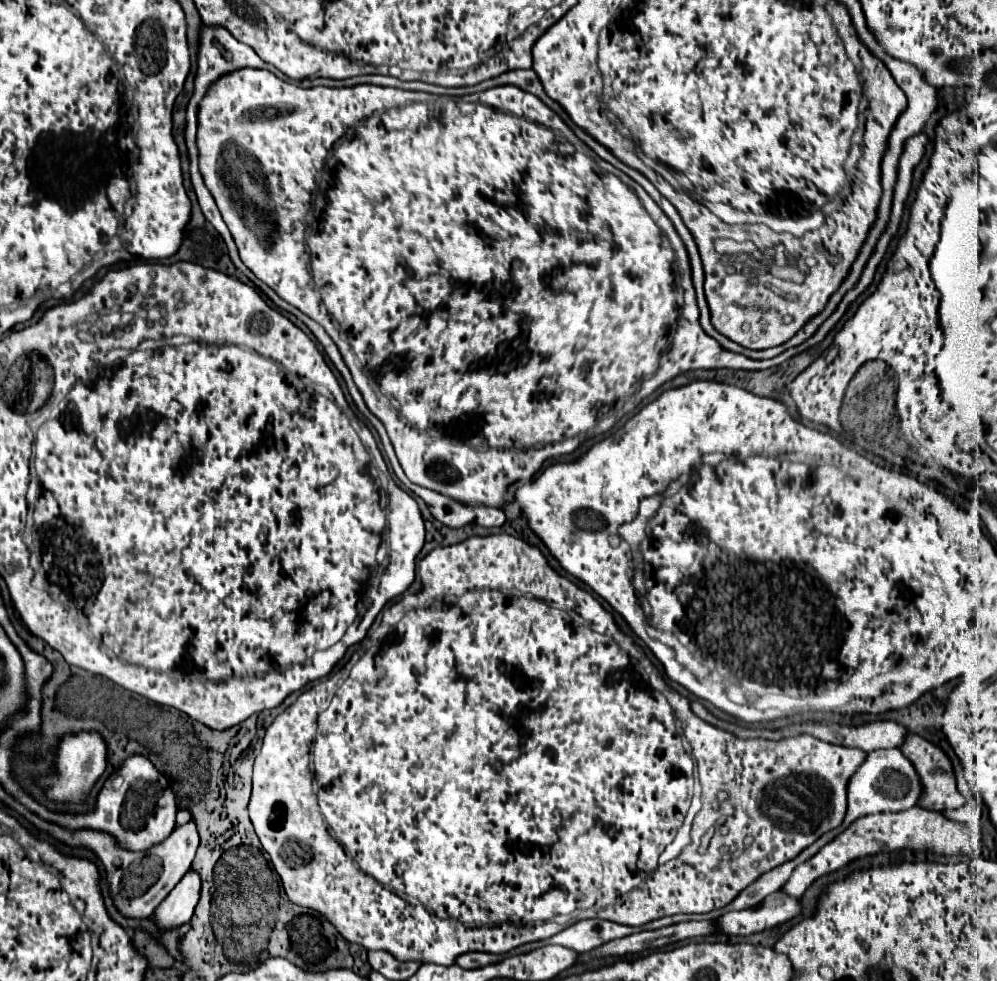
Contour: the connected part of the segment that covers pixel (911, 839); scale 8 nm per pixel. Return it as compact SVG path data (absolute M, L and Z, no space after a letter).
M912 806L902 812L868 814L864 818L854 820L854 824L850 828L846 828L842 834L838 834L818 854L814 854L810 860L802 862L796 868L796 872L792 872L790 880L782 886L782 892L788 896L794 896L794 898L800 898L804 894L804 890L816 878L846 866L850 860L856 860L856 858L862 858L868 854L876 854L878 842L882 842L890 850L912 848L912 850L932 850L932 852L942 852L942 854L968 854L974 850L970 836L972 836L972 830L968 830L966 826L944 818L940 812L932 812L932 810L926 810L920 806Z

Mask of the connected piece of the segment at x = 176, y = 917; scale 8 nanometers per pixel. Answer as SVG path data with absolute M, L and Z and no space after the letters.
M190 870L188 876L184 876L170 892L170 896L164 898L156 908L152 918L158 930L168 932L188 924L192 918L194 906L198 902L198 896L200 896L200 878L196 872Z

